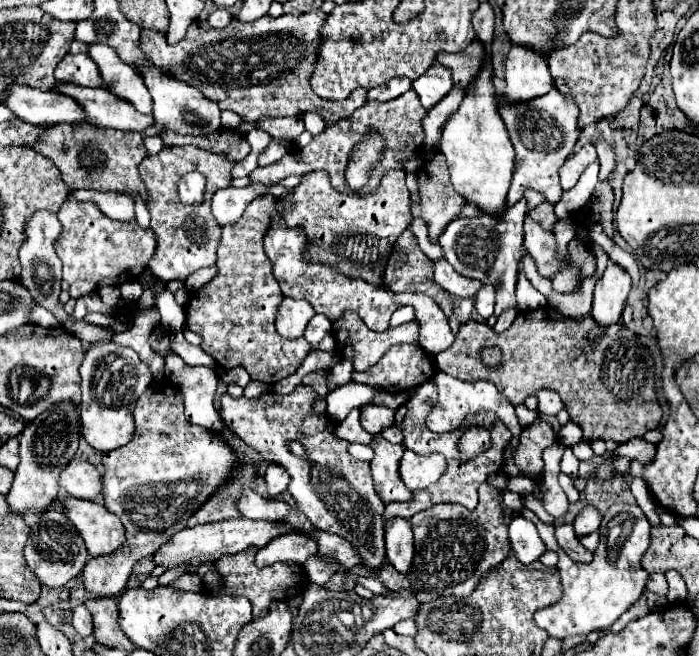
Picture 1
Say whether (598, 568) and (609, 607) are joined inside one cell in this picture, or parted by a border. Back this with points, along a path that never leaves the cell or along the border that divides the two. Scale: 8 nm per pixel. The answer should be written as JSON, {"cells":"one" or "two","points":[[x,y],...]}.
{"cells":"one","points":[[600,591]]}

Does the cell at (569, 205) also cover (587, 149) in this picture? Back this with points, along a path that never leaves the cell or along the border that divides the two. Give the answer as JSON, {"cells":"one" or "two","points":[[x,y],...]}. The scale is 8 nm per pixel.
{"cells":"two","points":[[562,190],[572,189],[577,184],[577,181],[579,181],[579,179],[581,178],[581,175],[594,162],[598,162]]}

